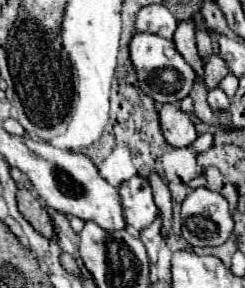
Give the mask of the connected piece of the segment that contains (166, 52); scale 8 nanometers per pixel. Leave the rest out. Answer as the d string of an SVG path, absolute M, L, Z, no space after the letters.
M135 32L131 40L131 62L137 70L139 86L147 96L151 96L159 104L177 104L193 90L197 74L177 52L173 40L165 40L163 36L157 36L157 34Z

